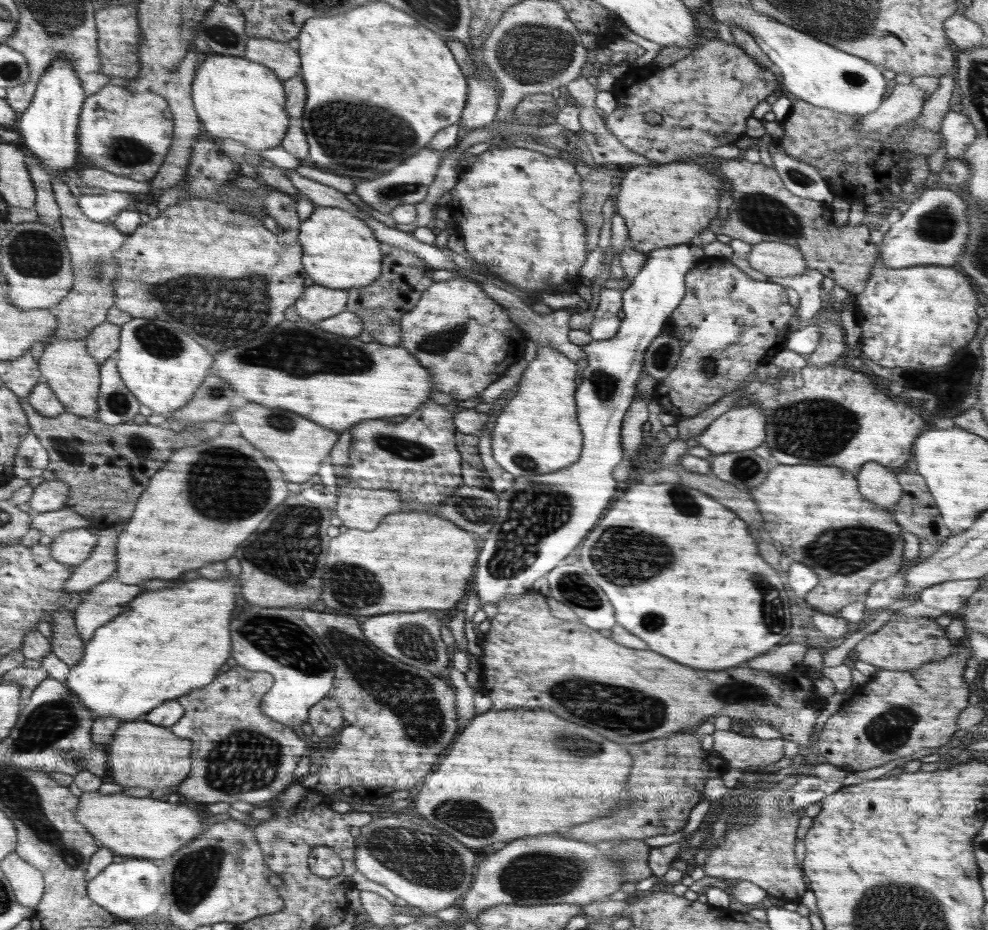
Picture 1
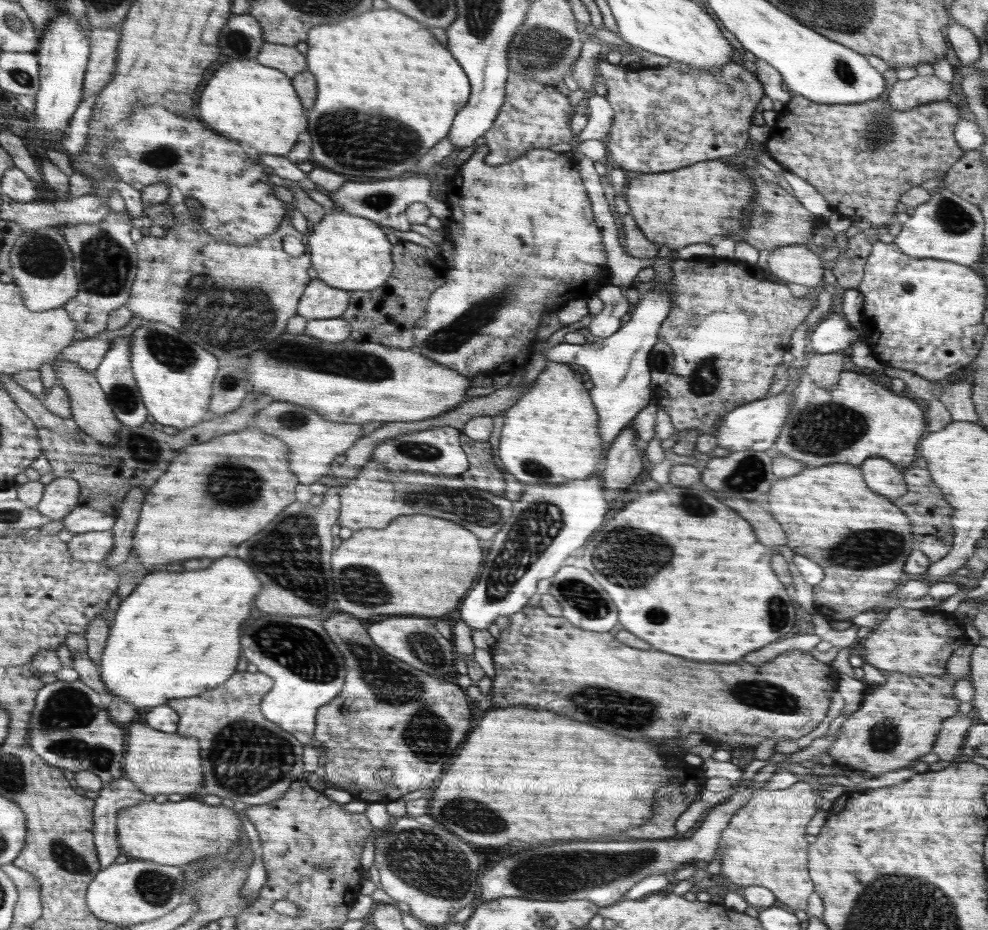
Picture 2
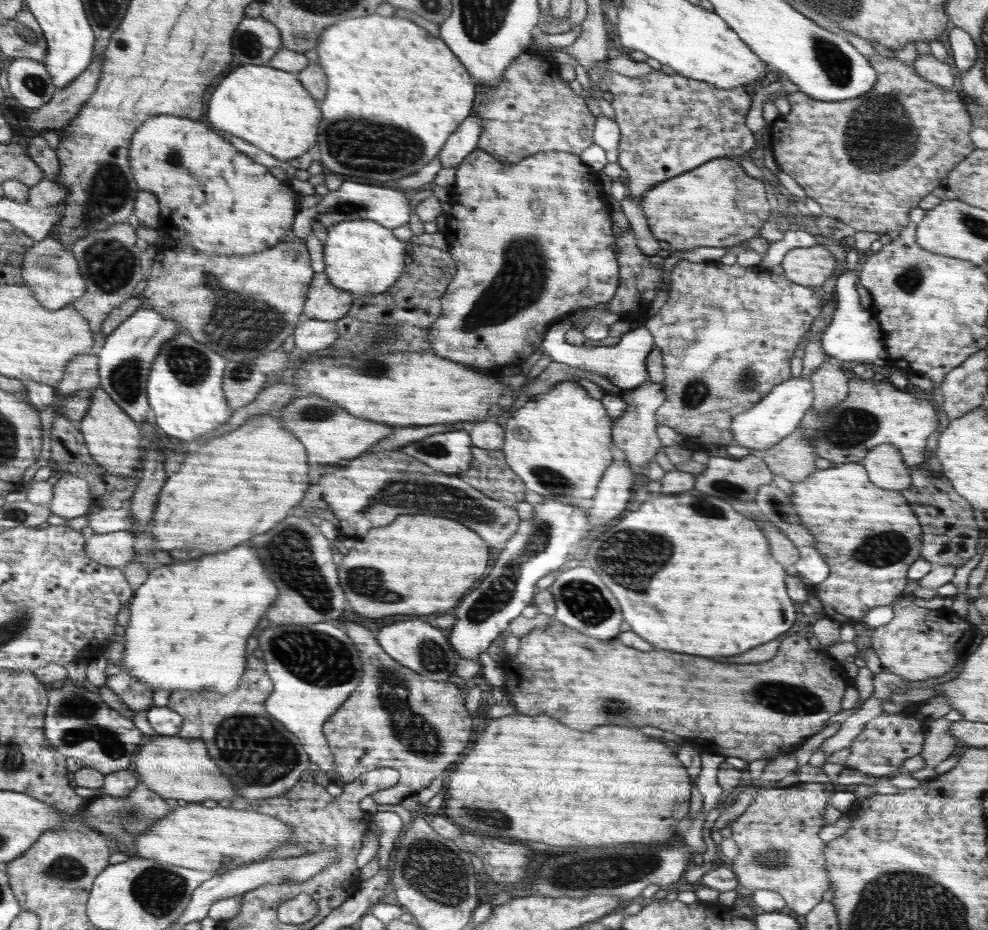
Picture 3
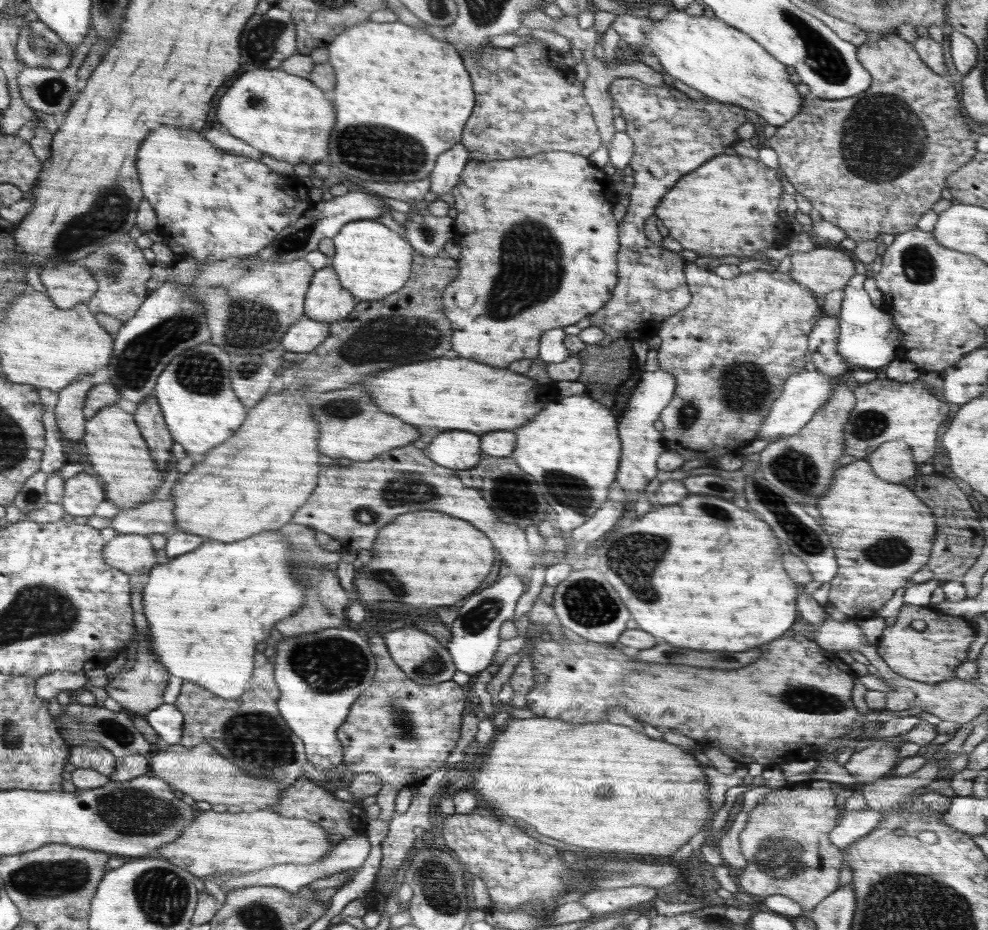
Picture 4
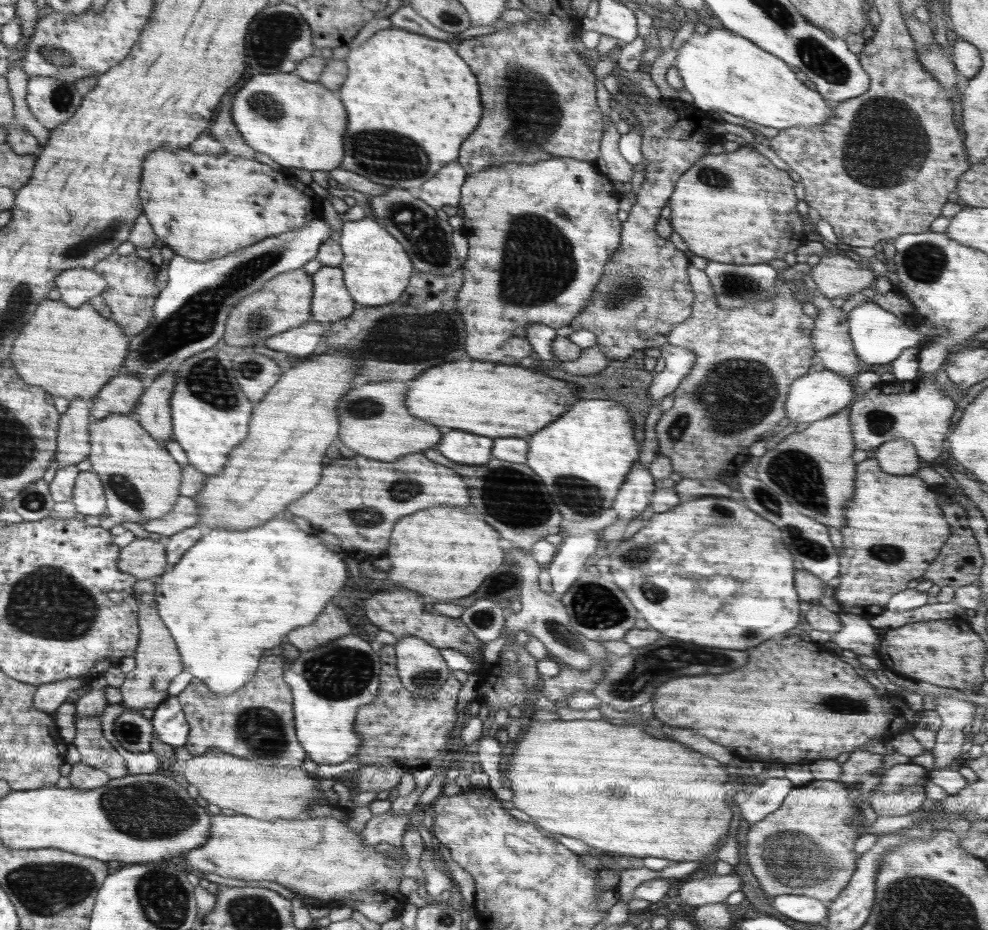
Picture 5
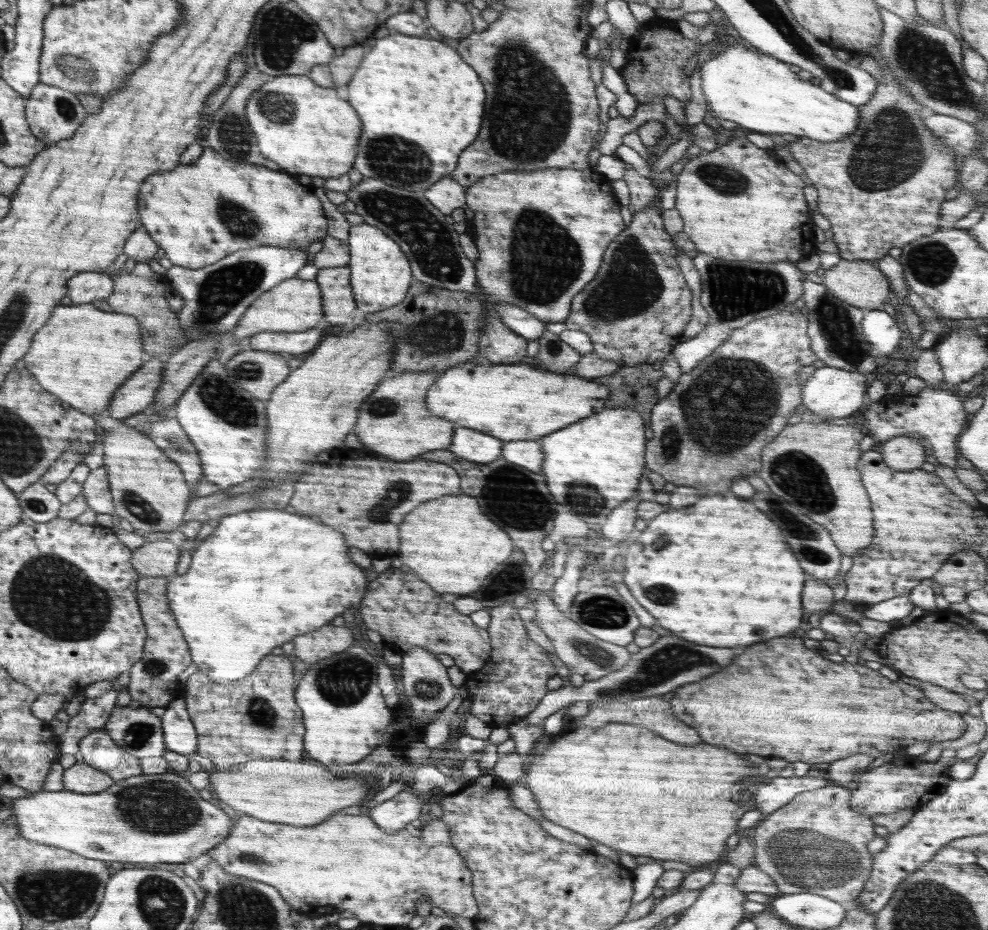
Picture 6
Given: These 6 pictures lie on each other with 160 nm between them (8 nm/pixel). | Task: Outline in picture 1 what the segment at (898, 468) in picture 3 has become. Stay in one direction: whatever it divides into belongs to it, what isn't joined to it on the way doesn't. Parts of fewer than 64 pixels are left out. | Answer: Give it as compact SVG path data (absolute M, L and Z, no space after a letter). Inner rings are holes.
M868 462L861 466L862 470L856 474L858 478L858 488L860 494L878 504L878 506L892 506L898 502L902 496L899 480L896 480L896 474L890 472L891 468L885 467L880 463Z

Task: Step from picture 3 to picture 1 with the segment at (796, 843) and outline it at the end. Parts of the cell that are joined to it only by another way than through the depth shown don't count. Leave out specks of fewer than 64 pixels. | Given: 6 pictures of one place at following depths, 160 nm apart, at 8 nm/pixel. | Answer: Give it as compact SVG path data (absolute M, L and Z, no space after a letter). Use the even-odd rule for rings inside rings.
M790 775L771 789L759 794L757 818L745 827L729 823L722 842L711 850L704 865L705 876L716 879L735 879L756 884L772 896L785 902L800 901L807 891L803 866L796 861L795 844L802 810L783 813L779 807L781 794L800 780L799 775Z

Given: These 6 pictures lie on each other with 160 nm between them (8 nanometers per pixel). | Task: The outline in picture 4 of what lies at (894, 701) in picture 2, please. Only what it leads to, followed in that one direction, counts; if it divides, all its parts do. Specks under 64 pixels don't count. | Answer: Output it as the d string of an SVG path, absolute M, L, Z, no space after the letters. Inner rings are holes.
M870 745L865 749L852 754L852 758L843 767L856 779L856 782L868 784L872 780L889 776L891 770L898 764L899 748L892 745Z

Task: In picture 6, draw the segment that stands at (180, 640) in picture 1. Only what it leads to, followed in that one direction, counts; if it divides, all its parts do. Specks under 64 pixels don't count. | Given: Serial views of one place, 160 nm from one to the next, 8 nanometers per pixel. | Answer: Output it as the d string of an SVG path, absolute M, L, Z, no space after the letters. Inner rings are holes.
M258 509L230 516L223 516L216 528L212 529L212 534L206 537L198 548L192 552L192 560L189 571L186 574L172 574L167 577L166 596L169 600L170 610L175 614L176 622L182 631L184 640L188 643L189 653L192 655L194 664L198 665L198 670L208 675L212 682L232 682L240 681L240 678L248 677L252 674L266 654L270 654L276 646L282 646L290 642L294 636L306 634L314 628L320 628L328 624L332 618L342 616L346 610L358 610L360 602L366 594L368 582L364 578L362 568L358 568L350 558L348 558L348 546L344 542L344 536L338 534L338 530L332 530L330 526L324 526L322 522L314 522L312 518L290 514L284 510Z

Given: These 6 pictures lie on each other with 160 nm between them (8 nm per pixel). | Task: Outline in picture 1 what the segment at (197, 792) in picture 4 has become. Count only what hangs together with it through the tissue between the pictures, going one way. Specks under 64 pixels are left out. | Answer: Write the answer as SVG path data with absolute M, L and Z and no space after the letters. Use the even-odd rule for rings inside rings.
M126 722L116 729L107 750L110 756L109 780L124 787L140 786L154 792L174 791L176 784L184 782L190 774L190 748L192 744L188 740L174 736L162 726L154 726L150 722Z

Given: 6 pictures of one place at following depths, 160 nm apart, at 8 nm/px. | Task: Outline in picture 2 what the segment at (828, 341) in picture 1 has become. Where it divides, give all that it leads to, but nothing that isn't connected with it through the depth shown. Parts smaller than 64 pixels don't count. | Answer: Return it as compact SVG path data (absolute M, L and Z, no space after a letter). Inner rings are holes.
M839 350L839 352L830 352L828 354L813 353L807 355L804 358L807 362L807 364L804 364L806 368L805 374L818 387L832 389L838 383L840 375L842 375L844 355L848 352L848 350Z

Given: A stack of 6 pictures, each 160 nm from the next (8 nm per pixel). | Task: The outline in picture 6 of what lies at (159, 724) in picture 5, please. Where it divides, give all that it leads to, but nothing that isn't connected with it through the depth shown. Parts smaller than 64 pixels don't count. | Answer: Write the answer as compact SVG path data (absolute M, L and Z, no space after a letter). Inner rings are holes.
M182 694L165 706L163 733L166 748L190 757L199 745L196 742L195 725L187 711L187 702Z

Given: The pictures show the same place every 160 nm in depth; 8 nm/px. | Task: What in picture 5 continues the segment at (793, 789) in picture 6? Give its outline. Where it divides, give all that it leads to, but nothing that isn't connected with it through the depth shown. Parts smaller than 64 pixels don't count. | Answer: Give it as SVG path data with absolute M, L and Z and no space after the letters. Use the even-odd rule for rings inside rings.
M769 778L763 782L755 781L750 786L750 795L739 791L734 796L734 802L740 808L743 822L753 825L771 812L778 810L786 795L793 789L792 782L784 778Z

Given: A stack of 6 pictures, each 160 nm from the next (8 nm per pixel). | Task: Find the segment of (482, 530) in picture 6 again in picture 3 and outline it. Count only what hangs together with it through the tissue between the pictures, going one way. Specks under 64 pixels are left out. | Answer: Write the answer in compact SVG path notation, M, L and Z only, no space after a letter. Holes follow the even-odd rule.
M400 516L392 524L384 528L370 530L362 544L356 546L346 554L342 566L338 568L340 586L346 594L346 600L352 608L360 614L370 618L380 618L388 614L443 614L454 608L460 598L474 588L474 582L484 576L488 568L488 546L484 540L468 530L466 526L442 518L442 516Z

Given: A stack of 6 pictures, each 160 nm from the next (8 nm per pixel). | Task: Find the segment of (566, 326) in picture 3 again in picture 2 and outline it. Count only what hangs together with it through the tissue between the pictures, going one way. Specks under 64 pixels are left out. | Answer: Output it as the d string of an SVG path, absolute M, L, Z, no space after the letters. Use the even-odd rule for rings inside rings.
M667 246L659 248L656 256L658 260L652 268L656 270L655 275L661 278L661 282L656 283L652 291L646 291L639 297L636 309L630 313L630 321L622 325L612 336L603 338L600 344L563 342L544 349L547 361L571 364L575 367L582 366L586 369L585 378L593 386L588 394L599 418L596 430L603 442L605 452L620 432L653 399L650 368L647 364L648 356L652 347L659 341L660 325L665 321L673 305L673 285L670 285L673 282L671 264L676 260L672 258L672 254L676 251L678 250L672 250Z

